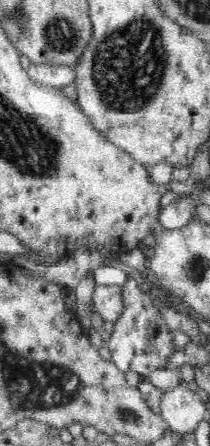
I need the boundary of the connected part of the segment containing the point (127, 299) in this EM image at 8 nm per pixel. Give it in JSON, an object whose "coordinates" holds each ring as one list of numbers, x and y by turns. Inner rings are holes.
{"coordinates":[[129,277,121,285,123,311,119,319,114,321,114,329,105,345,111,351,111,361,123,372,135,371,141,376,153,371,165,371,171,363,171,355,177,349,173,331,169,329,163,313,155,307,155,303,141,291,135,277]]}

